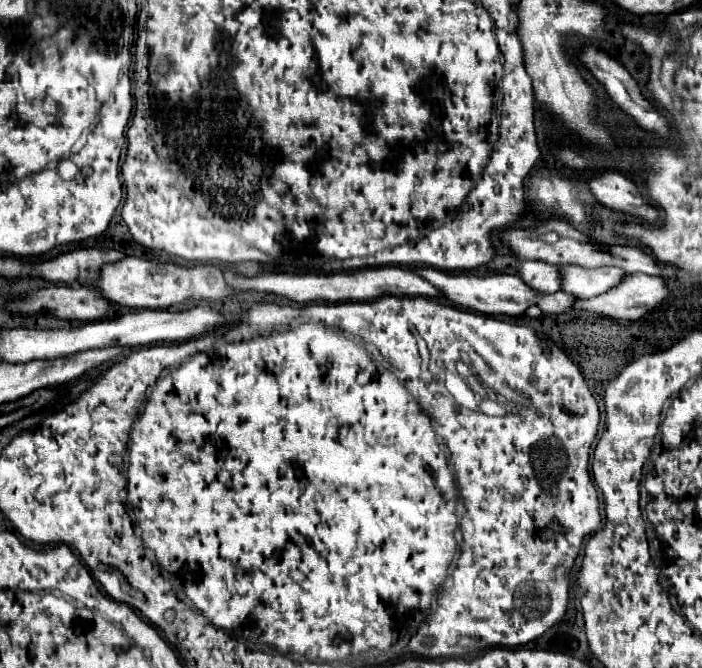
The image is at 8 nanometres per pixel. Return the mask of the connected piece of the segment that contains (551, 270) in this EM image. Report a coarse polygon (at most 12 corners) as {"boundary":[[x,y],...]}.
{"boundary":[[522,260],[520,278],[538,292],[560,290],[560,266]]}

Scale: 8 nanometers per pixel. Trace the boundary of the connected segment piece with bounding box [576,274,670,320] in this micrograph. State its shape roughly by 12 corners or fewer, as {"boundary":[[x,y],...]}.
{"boundary":[[626,274],[576,308],[638,320],[670,296],[660,276]]}

